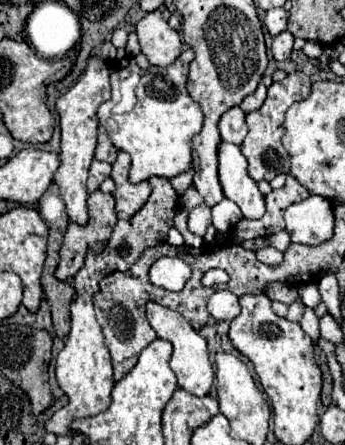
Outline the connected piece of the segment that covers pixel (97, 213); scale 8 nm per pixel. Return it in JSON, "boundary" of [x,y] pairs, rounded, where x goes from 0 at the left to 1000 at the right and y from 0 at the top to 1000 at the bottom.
{"boundary":[[[275,429],[275,434],[258,438],[252,452],[258,452],[258,497],[252,497],[252,506],[206,501],[194,510],[194,524],[183,528],[183,551],[177,551],[177,564],[171,564],[177,587],[171,587],[165,609],[159,609],[165,627],[177,627],[177,631],[206,627],[241,600],[241,582],[246,582],[246,569],[252,569],[258,555],[264,560],[299,560],[304,555],[304,546],[310,546],[310,537],[316,537],[316,528],[322,528],[322,519],[328,519],[328,510],[339,501],[328,438],[299,434],[299,429]]]}

